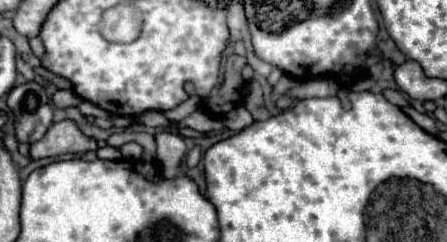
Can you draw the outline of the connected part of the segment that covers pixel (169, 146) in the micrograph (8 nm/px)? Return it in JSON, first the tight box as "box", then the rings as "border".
{"box":[156,131,186,177],"border":[[[160,131],[156,133],[156,145],[158,145],[158,165],[162,169],[164,177],[176,177],[180,173],[180,163],[186,153],[186,145],[182,137],[174,131]]]}

